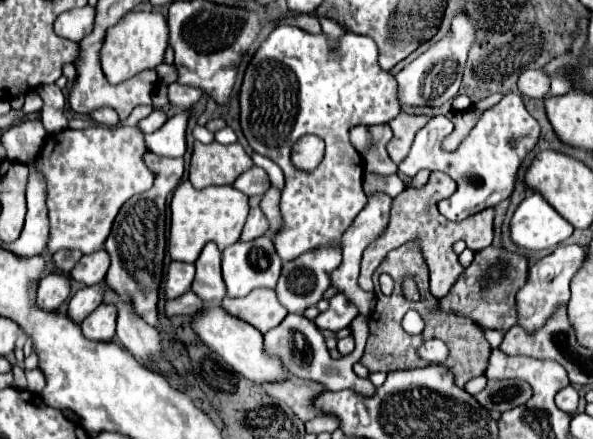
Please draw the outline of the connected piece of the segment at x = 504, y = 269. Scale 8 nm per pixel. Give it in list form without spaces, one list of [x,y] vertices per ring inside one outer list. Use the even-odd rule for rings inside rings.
[[[487,247],[475,253],[473,263],[461,273],[451,291],[439,301],[439,309],[445,313],[457,313],[473,319],[483,329],[507,331],[517,323],[515,311],[515,293],[523,287],[527,279],[527,259],[517,253],[509,253],[503,249]]]

